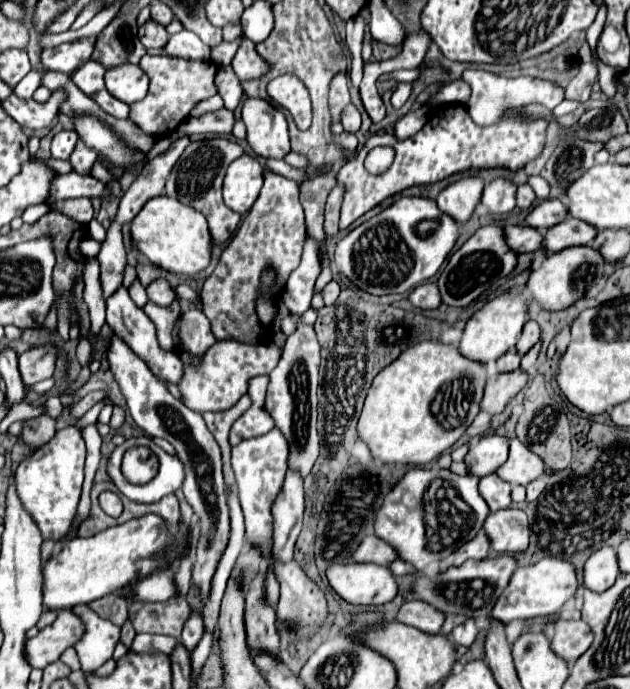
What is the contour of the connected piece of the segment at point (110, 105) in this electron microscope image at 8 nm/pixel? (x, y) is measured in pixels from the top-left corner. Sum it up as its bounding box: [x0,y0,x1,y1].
[90,90,130,118]

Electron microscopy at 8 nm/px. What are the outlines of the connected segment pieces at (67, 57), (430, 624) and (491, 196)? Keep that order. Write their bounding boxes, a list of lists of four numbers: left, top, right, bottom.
[[42,36,96,74],[394,600,444,634],[482,178,518,214]]

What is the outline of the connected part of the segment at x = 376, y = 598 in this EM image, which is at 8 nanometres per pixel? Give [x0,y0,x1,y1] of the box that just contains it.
[326,564,398,606]

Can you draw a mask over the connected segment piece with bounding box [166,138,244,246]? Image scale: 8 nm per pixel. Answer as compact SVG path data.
M210 138L210 140L202 140L202 142L192 142L184 150L182 158L176 162L176 166L170 172L170 178L166 182L166 194L170 198L180 200L182 204L192 206L194 210L198 210L206 216L208 226L210 226L212 244L216 244L216 246L230 240L242 220L240 214L232 212L222 202L222 180L224 180L226 168L230 166L230 162L234 162L242 154L244 154L244 150L230 138Z

